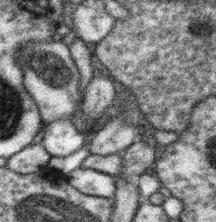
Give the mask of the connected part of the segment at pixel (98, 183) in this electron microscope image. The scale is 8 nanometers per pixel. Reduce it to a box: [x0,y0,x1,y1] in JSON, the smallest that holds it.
[67,168,116,198]

